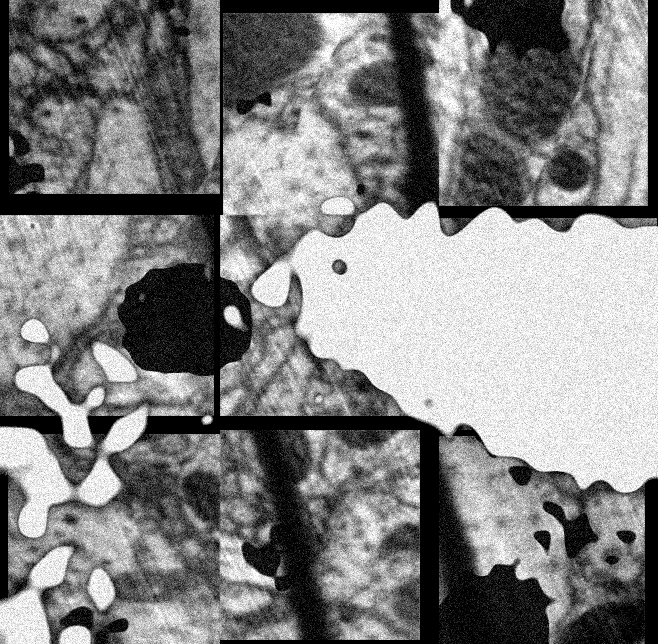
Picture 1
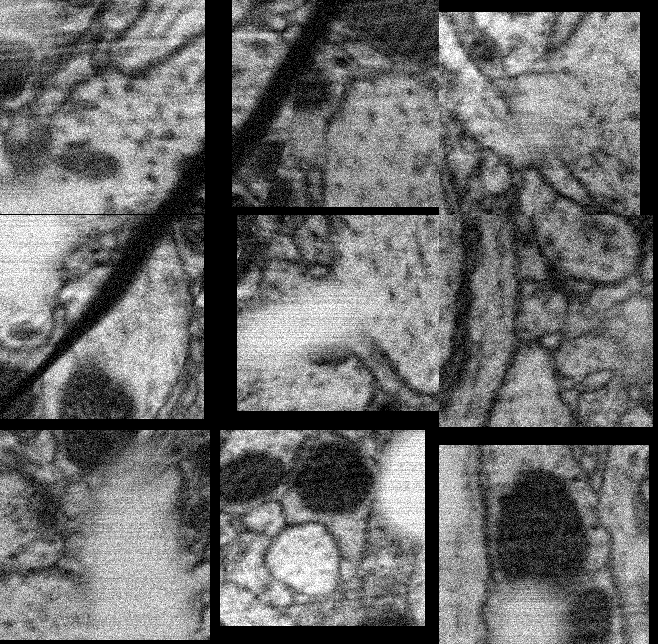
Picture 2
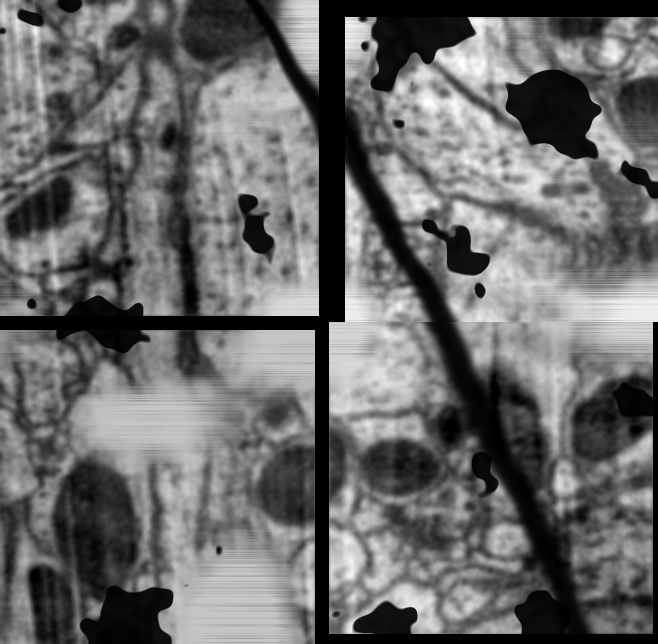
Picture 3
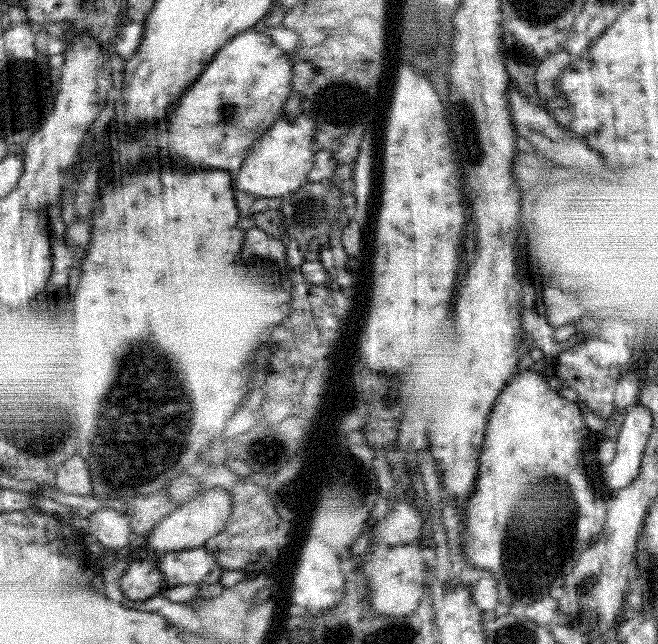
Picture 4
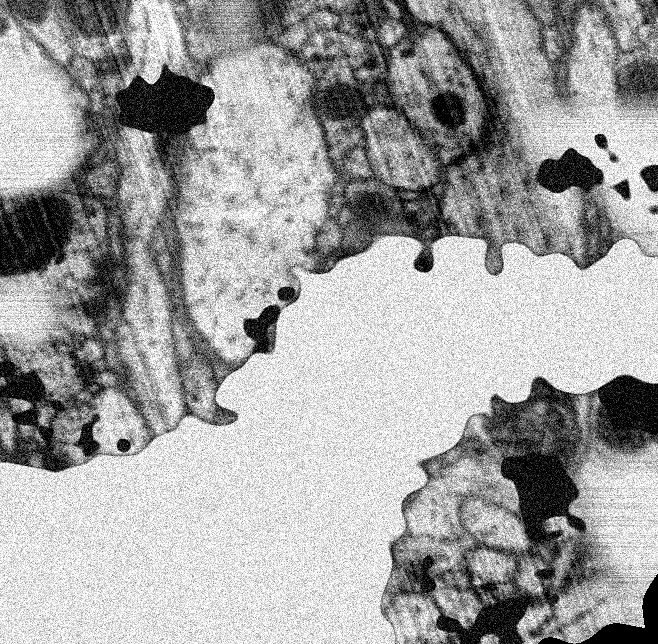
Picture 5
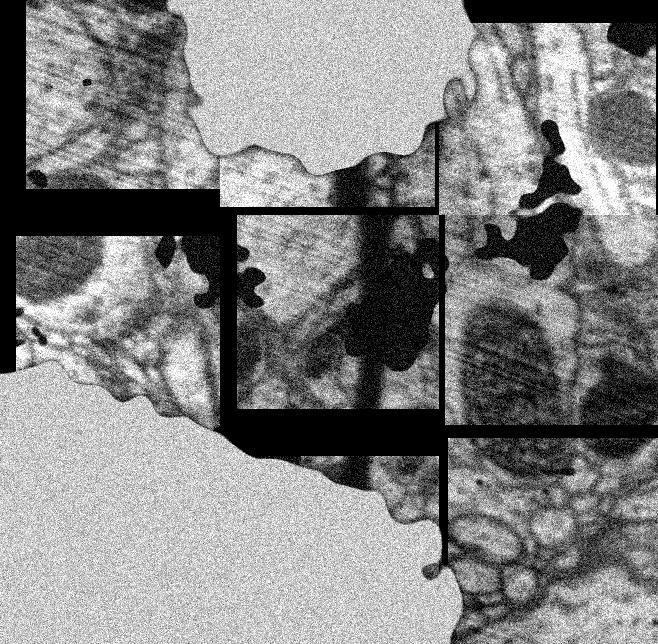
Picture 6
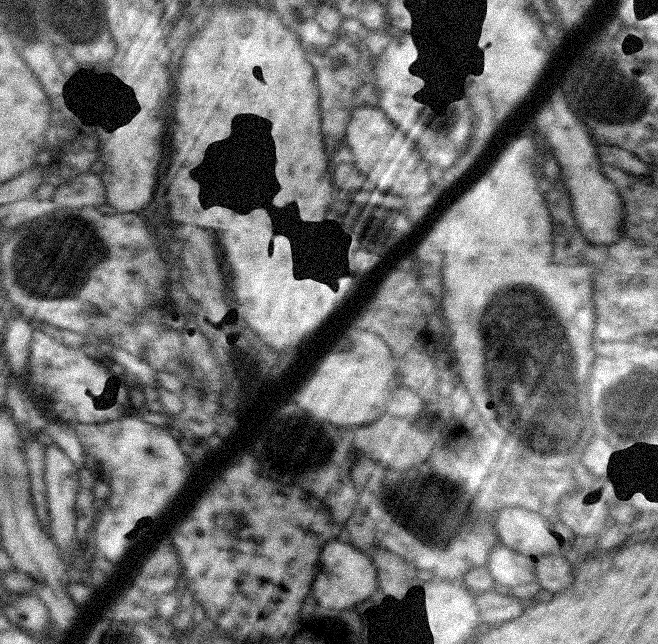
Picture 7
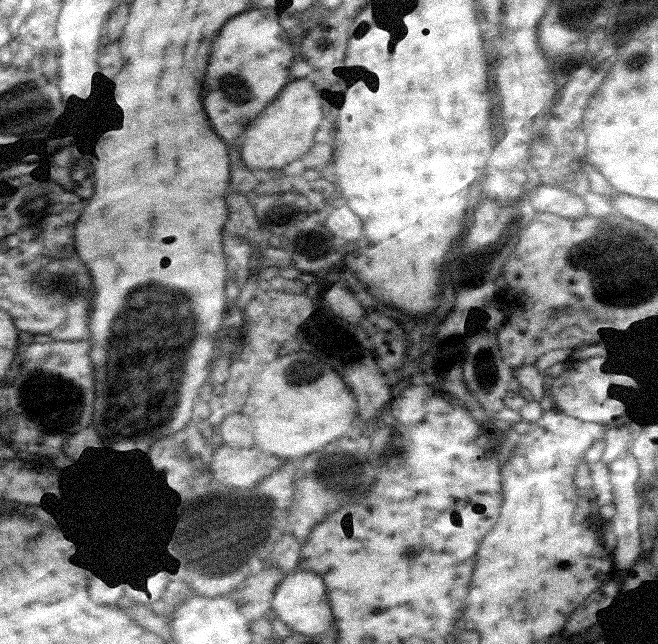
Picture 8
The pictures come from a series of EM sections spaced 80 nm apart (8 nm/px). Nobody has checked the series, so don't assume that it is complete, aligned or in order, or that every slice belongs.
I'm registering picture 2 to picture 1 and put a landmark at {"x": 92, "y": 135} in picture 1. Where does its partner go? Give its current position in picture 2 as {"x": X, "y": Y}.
{"x": 562, "y": 366}

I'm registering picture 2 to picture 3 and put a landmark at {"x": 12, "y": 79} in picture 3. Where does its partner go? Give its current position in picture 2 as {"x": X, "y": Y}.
{"x": 607, "y": 106}

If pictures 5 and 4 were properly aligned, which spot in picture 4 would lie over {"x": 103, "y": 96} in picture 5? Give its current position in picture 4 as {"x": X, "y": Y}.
{"x": 532, "y": 92}

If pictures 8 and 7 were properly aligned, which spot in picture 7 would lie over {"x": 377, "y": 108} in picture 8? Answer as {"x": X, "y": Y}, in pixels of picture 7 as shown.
{"x": 286, "y": 128}

